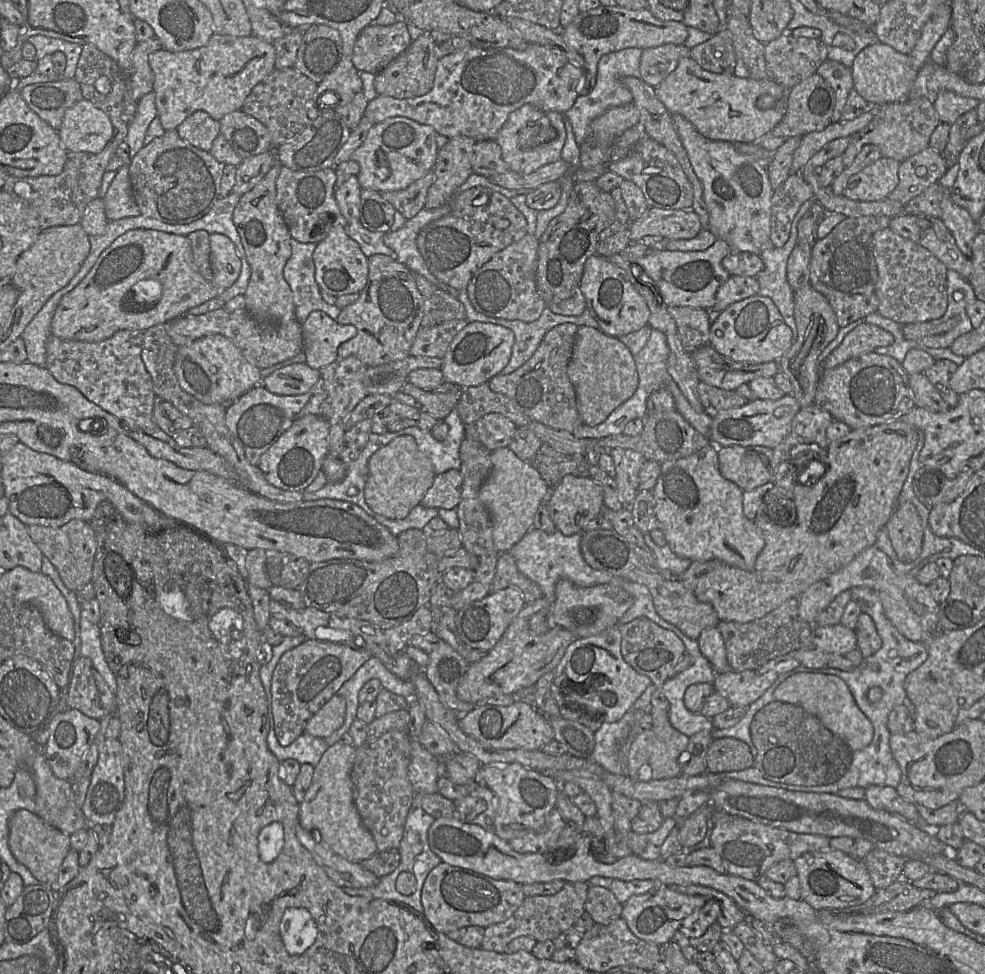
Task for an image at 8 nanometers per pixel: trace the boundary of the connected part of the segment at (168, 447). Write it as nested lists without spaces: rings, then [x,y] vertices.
[[[120,330],[100,342],[64,340],[50,334],[45,367],[58,382],[75,387],[89,401],[115,416],[130,438],[141,444],[151,456],[165,459],[186,470],[204,471],[242,486],[232,466],[207,446],[181,448],[154,422],[152,413],[156,395],[151,376],[141,357],[142,348],[143,332],[136,330]]]

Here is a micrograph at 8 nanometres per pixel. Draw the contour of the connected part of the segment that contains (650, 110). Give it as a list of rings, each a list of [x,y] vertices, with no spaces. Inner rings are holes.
[[[628,76],[622,78],[621,83],[631,92],[633,96],[633,104],[639,112],[639,124],[641,125],[642,130],[649,137],[651,137],[652,139],[656,140],[657,142],[665,146],[667,149],[669,149],[680,163],[684,173],[688,177],[693,188],[693,203],[691,209],[699,217],[702,228],[707,229],[709,224],[709,213],[704,201],[703,186],[695,171],[693,170],[687,152],[683,147],[683,144],[677,134],[674,122],[672,120],[672,115],[667,111],[662,102],[657,98],[654,89],[655,87],[648,85],[641,78]]]

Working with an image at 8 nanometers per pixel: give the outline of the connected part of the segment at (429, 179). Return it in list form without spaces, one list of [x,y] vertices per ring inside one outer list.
[[[432,169],[406,189],[386,191],[381,194],[385,200],[394,206],[396,211],[400,212],[408,220],[425,207],[428,190],[434,180],[435,173]]]

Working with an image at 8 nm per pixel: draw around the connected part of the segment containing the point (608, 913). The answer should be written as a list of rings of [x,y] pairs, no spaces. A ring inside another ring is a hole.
[[[589,886],[585,911],[591,915],[596,924],[608,924],[618,919],[622,910],[623,905],[609,888]]]

